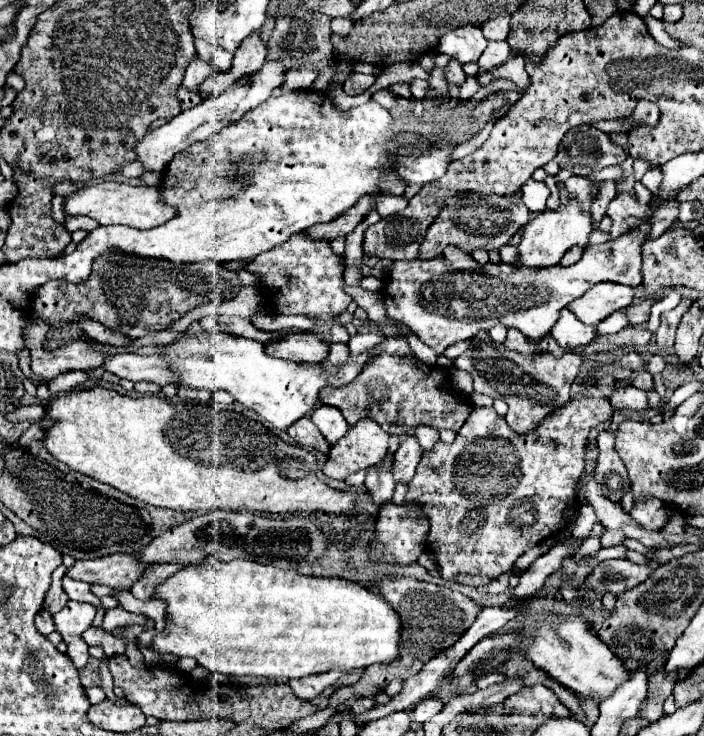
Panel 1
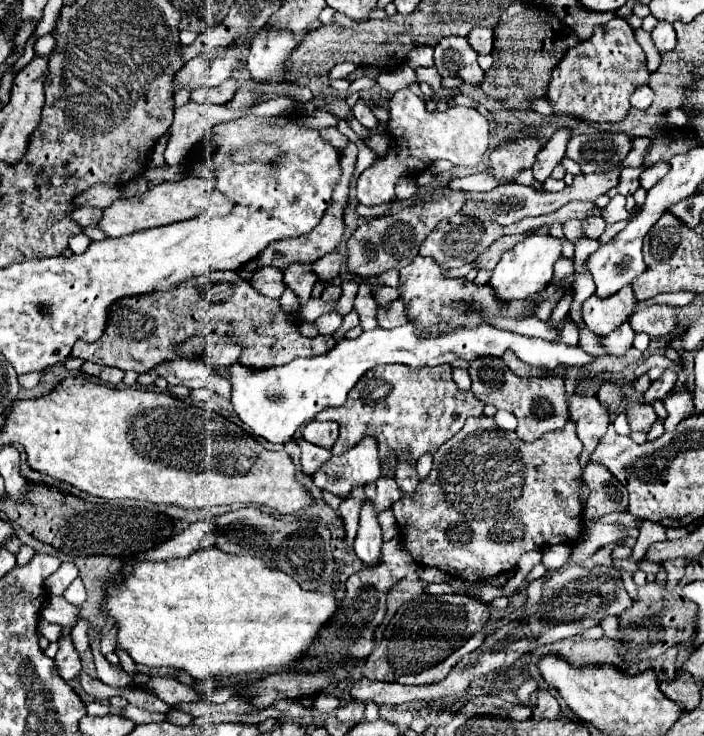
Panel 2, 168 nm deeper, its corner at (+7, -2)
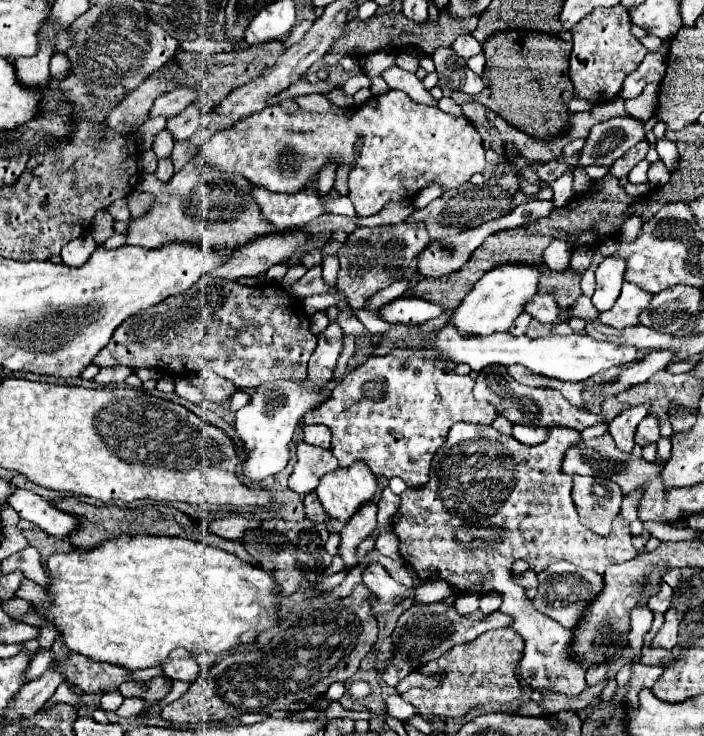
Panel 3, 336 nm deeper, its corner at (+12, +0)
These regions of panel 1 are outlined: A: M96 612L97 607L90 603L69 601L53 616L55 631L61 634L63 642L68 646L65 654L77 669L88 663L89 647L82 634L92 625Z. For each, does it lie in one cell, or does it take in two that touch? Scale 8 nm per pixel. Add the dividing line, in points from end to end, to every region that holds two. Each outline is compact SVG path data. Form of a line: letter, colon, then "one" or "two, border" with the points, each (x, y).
A: one

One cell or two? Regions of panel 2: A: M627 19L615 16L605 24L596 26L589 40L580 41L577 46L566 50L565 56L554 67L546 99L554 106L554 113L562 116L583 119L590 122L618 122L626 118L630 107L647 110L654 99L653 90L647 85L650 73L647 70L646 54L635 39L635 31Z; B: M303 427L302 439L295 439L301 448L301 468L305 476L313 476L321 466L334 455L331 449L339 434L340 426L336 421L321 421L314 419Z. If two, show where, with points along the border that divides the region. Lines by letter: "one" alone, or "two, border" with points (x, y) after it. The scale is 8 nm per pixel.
A: two, border (646, 85), (639, 85), (630, 94), (628, 97), (630, 106)
B: two, border (302, 439), (304, 438), (315, 445), (330, 449)

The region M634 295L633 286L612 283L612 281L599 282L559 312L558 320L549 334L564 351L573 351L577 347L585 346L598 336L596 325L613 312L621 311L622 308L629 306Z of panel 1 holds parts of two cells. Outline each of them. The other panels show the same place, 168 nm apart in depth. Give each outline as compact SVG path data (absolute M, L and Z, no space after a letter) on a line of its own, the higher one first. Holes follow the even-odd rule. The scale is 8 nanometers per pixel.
M612 281L599 282L580 298L573 300L567 308L587 326L596 327L601 320L613 312L629 306L634 295L633 286L612 283Z
M567 307L559 312L558 320L556 320L549 334L564 351L576 350L577 347L589 344L598 336L596 327L587 326L578 320Z

